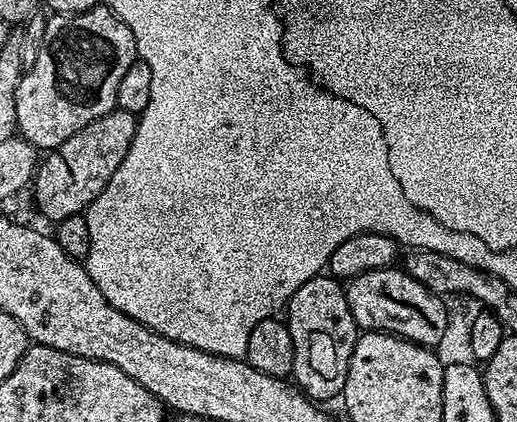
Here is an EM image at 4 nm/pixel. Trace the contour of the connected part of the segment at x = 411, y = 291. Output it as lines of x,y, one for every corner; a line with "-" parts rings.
403,267
379,268
358,274
347,281
346,291
350,314
354,314
357,329
370,332
391,332
415,344
437,346
448,332
448,308
422,282
414,282

